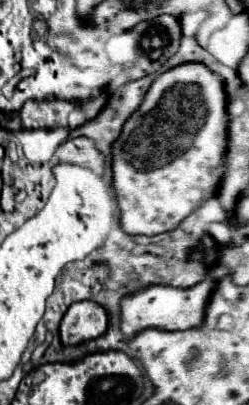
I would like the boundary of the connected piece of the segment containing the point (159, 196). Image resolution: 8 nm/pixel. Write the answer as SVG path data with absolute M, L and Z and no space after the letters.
M185 62L185 64L179 64L179 66L175 66L175 68L159 74L155 78L155 82L147 90L141 106L123 124L123 130L115 138L113 148L111 148L113 190L115 190L115 196L117 196L117 202L119 202L119 210L121 210L121 228L123 228L123 232L127 232L127 234L147 234L147 236L153 236L153 234L161 234L161 232L173 230L175 226L179 226L179 222L185 216L189 216L191 212L195 212L201 206L201 202L207 200L209 194L219 184L219 178L223 174L223 168L221 168L223 154L225 154L225 148L227 148L227 124L223 124L223 106L211 106L211 104L215 104L213 102L213 90L211 88L213 88L213 72L207 66L203 66L201 62Z

